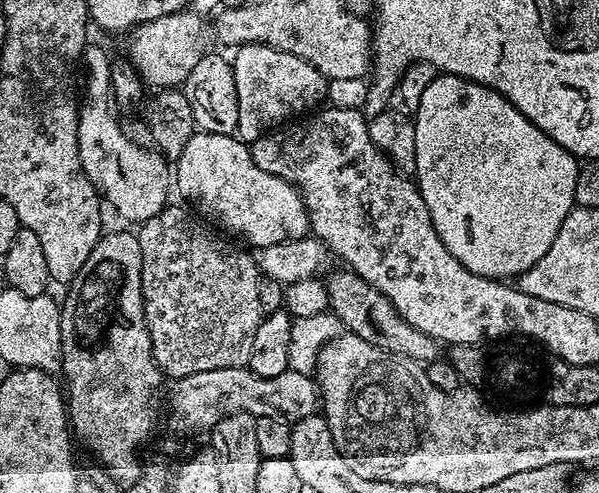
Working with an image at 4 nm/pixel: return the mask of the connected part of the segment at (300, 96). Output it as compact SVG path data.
M244 43L235 51L238 52L232 55L232 62L234 76L236 77L236 105L240 105L236 135L245 144L249 145L256 142L267 131L317 108L326 99L328 81L312 65L308 65L308 61L263 43Z

